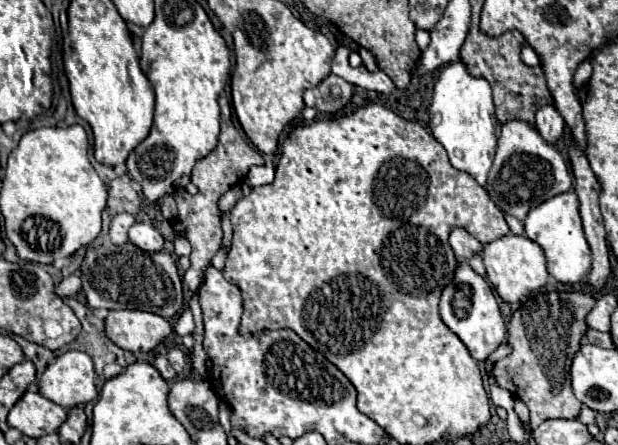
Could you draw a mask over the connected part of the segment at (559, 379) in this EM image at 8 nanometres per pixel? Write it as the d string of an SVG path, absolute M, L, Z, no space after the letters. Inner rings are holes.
M538 291L530 295L510 317L508 341L512 343L514 351L492 365L492 377L502 389L510 391L512 397L528 405L532 429L536 429L546 419L574 419L582 409L582 403L574 397L570 389L570 361L580 349L580 341L586 337L586 315L592 311L594 303L594 295L586 291Z

